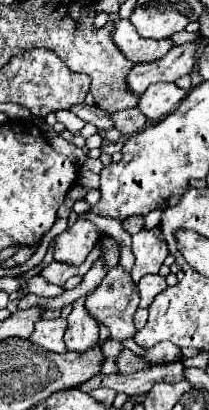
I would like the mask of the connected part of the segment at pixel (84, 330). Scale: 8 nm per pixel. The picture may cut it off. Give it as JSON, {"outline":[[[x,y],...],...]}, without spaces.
{"outline":[[[84,296],[74,302],[74,310],[68,316],[68,330],[64,340],[68,350],[74,350],[78,354],[96,346],[98,342],[98,322],[88,314],[84,306]]]}

